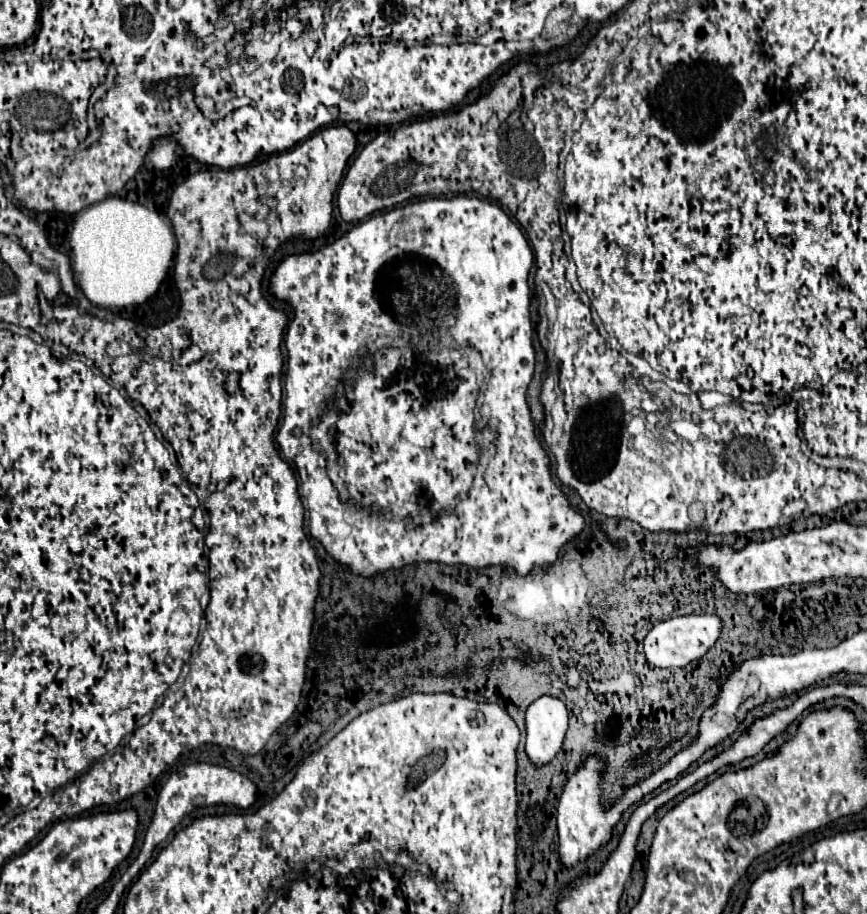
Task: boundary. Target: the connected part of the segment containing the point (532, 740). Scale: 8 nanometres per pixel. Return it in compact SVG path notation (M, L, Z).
M544 695L526 709L524 751L532 765L548 765L562 747L568 729L568 711L556 697Z

